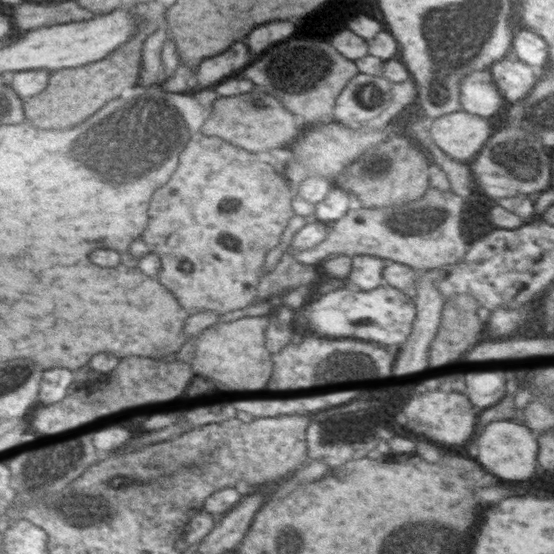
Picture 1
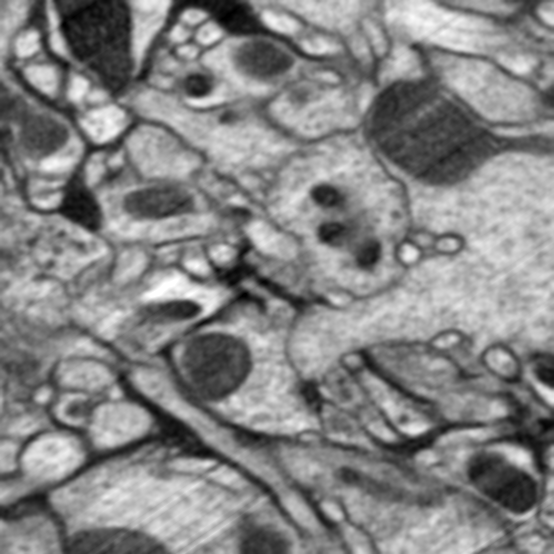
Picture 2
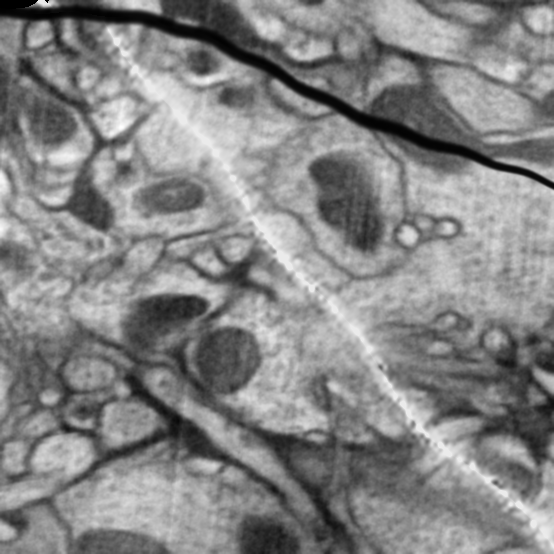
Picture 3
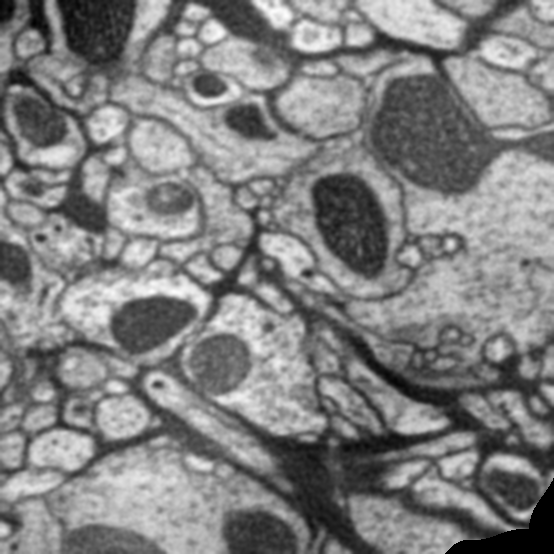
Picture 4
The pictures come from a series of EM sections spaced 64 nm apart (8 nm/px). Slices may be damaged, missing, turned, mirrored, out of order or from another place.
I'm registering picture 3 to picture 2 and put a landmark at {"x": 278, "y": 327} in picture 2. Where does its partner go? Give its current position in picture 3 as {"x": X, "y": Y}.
{"x": 288, "y": 320}

